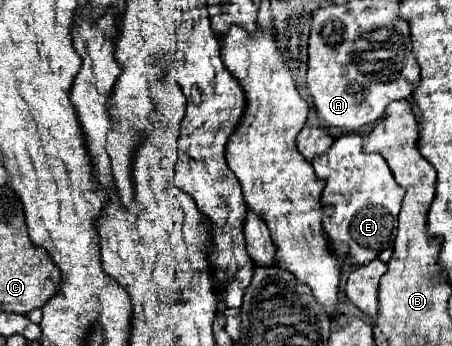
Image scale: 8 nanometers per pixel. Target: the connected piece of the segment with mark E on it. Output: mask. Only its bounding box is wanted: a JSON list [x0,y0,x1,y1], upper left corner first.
[313,133,403,265]

